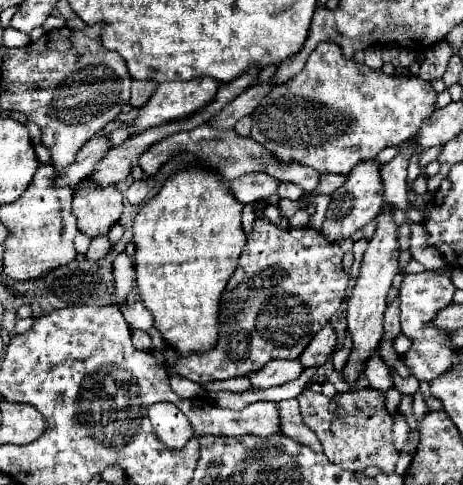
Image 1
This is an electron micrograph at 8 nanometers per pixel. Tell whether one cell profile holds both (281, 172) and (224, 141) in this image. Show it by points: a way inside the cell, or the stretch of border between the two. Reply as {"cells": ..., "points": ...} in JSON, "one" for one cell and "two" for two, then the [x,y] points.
{"cells":"one","points":[[252,162]]}

